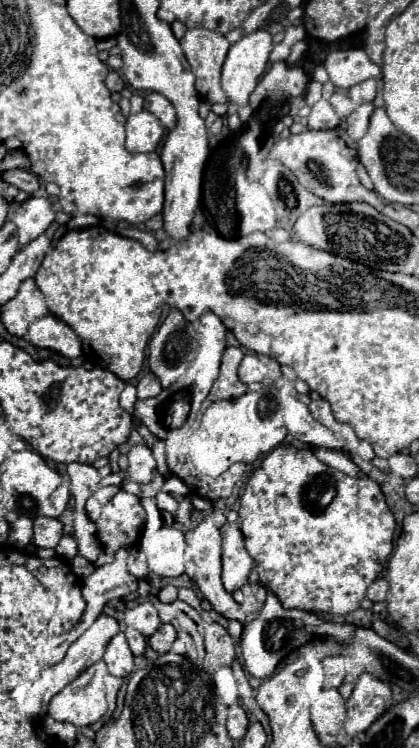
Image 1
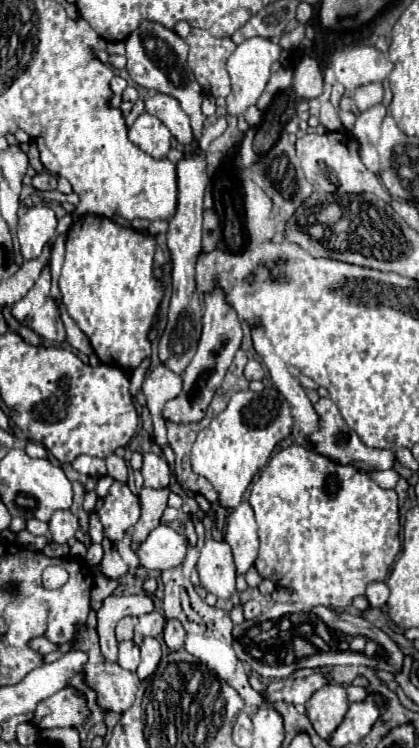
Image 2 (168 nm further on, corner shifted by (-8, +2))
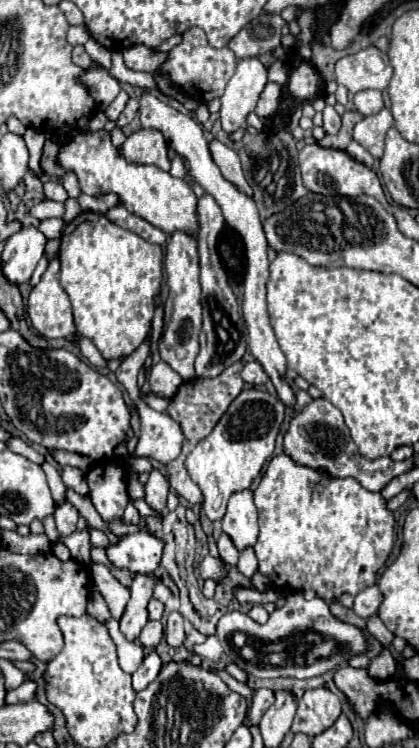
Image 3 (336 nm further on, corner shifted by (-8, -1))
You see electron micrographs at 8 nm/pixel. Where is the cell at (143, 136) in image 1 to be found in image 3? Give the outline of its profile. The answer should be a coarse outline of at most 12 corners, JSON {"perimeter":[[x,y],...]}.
{"perimeter":[[160,131],[130,135],[122,155],[134,165],[170,171],[168,145]]}

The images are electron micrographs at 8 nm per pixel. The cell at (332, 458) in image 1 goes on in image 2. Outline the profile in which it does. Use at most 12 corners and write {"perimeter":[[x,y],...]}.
{"perimeter":[[372,470],[368,476],[382,488],[394,488],[394,470]]}

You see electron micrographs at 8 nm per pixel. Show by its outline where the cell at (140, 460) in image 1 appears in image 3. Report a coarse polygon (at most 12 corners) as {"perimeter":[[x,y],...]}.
{"perimeter":[[154,469],[146,483],[146,503],[166,511],[168,479]]}

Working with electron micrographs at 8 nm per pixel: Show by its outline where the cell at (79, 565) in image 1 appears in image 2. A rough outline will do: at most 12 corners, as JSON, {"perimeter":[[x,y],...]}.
{"perimeter":[[104,540],[104,558],[94,574],[120,578],[128,572],[114,544]]}

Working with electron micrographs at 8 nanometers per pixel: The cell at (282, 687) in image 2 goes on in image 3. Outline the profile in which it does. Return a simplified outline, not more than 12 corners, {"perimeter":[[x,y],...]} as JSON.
{"perimeter":[[270,689],[254,691],[244,725],[258,725],[274,701]]}

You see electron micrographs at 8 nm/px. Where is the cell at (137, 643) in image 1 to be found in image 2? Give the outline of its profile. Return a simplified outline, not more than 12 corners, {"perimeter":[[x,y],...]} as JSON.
{"perimeter":[[144,638],[138,678],[144,680],[160,662],[160,642]]}

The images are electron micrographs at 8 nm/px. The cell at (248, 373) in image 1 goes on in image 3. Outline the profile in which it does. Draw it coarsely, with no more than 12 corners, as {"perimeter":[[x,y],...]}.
{"perimeter":[[250,361],[242,369],[246,383],[260,387],[268,381],[262,365]]}

